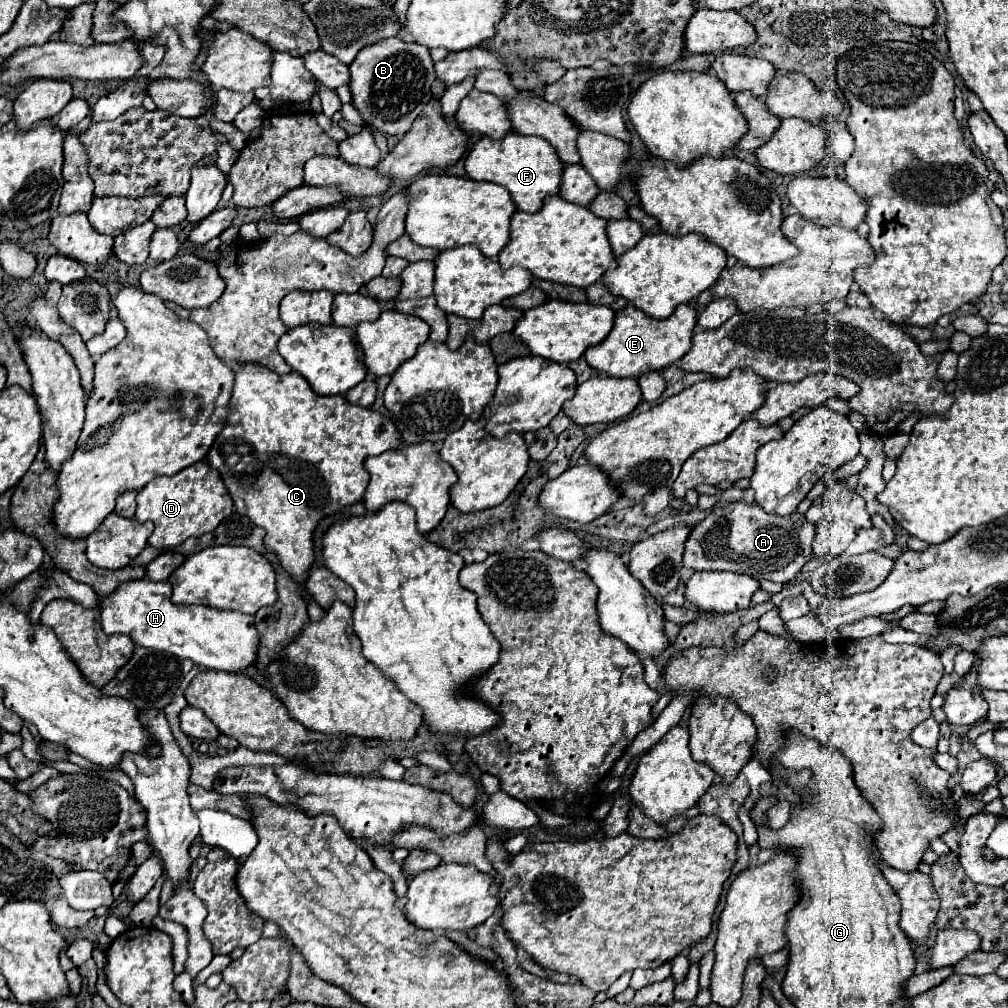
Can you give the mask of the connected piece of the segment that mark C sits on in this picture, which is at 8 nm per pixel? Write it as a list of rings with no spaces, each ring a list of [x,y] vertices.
[[[240,362],[238,364],[238,370],[234,374],[234,390],[232,390],[232,398],[230,398],[230,406],[228,406],[228,418],[226,418],[226,424],[222,428],[222,432],[216,436],[206,460],[208,464],[218,470],[224,478],[224,484],[234,500],[234,508],[238,514],[242,516],[248,516],[256,526],[264,528],[266,530],[266,536],[264,536],[264,544],[276,552],[280,564],[292,574],[292,578],[300,584],[302,592],[304,592],[304,598],[308,598],[308,592],[304,590],[304,580],[306,580],[306,574],[312,566],[312,560],[314,560],[314,554],[312,554],[312,532],[314,532],[314,526],[318,524],[320,518],[348,506],[348,504],[354,504],[358,500],[362,500],[364,496],[364,490],[366,490],[366,484],[368,484],[368,472],[364,470],[364,458],[366,456],[372,456],[372,454],[380,454],[384,450],[390,450],[390,448],[400,448],[400,436],[398,436],[398,430],[396,426],[392,424],[390,418],[382,416],[380,412],[376,410],[370,410],[370,408],[362,408],[362,406],[356,406],[356,404],[350,404],[344,396],[336,394],[336,396],[318,396],[316,392],[312,392],[310,384],[306,382],[304,376],[300,376],[298,372],[290,372],[290,374],[276,374],[274,370],[262,366],[262,364],[252,364],[252,362]]]

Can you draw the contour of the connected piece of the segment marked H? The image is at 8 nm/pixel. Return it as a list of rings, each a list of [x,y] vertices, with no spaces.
[[[148,578],[128,580],[100,602],[100,622],[106,634],[128,634],[136,646],[146,646],[162,652],[170,652],[178,658],[190,658],[194,664],[238,672],[256,660],[258,632],[254,616],[216,610],[208,606],[180,606],[170,602],[172,586],[168,582],[152,582]]]

